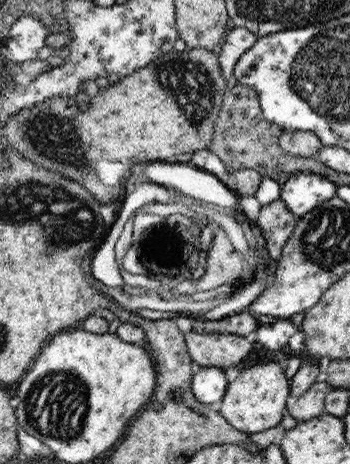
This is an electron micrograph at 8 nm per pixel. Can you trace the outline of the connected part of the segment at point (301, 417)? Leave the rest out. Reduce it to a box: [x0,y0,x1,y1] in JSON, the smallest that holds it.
[288,382,333,422]

